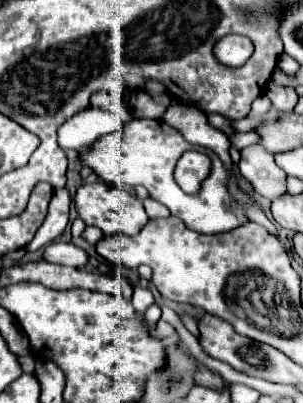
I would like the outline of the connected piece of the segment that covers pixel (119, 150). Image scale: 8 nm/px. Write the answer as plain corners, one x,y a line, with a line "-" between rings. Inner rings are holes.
130,119
122,131
102,135
96,143
92,143
92,147
88,147
88,151
80,151
78,157
84,167
90,167
106,183
116,183
118,187
144,185
152,199
164,203
172,215
178,215
188,227
200,233
224,233
248,221
242,207
236,205
226,191
228,171
224,169
218,155
212,149
190,145
176,129
162,121
-
188,149
212,155
212,173
202,181
200,191
194,195
184,193
174,181
174,167

